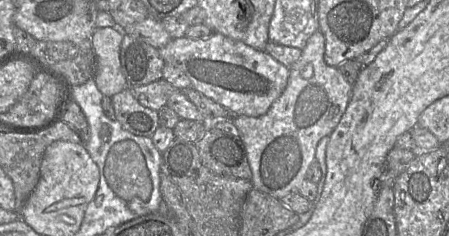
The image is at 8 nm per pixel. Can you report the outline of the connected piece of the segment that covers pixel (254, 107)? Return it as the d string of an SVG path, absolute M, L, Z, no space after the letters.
M212 33L207 39L173 38L158 50L166 64L181 69L188 76L191 87L226 107L233 118L264 115L280 97L289 79L289 68L265 50L256 50L221 33Z

